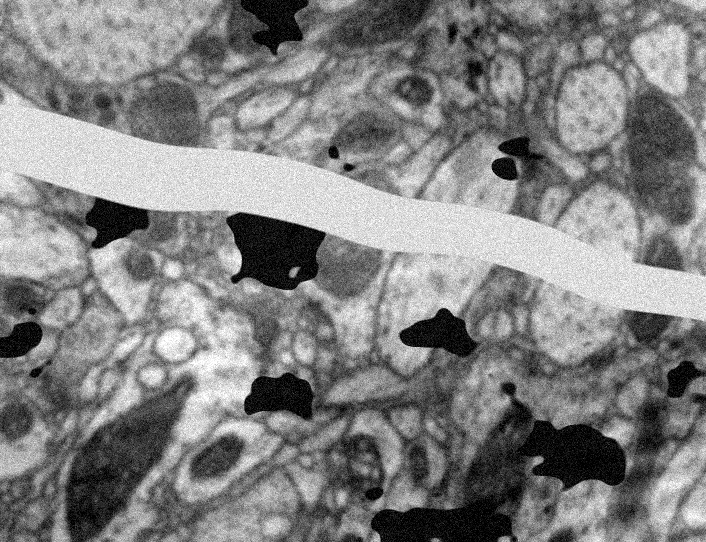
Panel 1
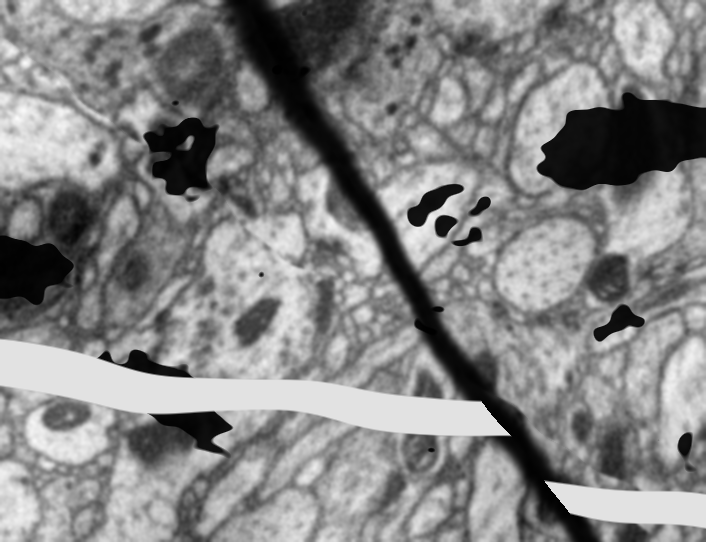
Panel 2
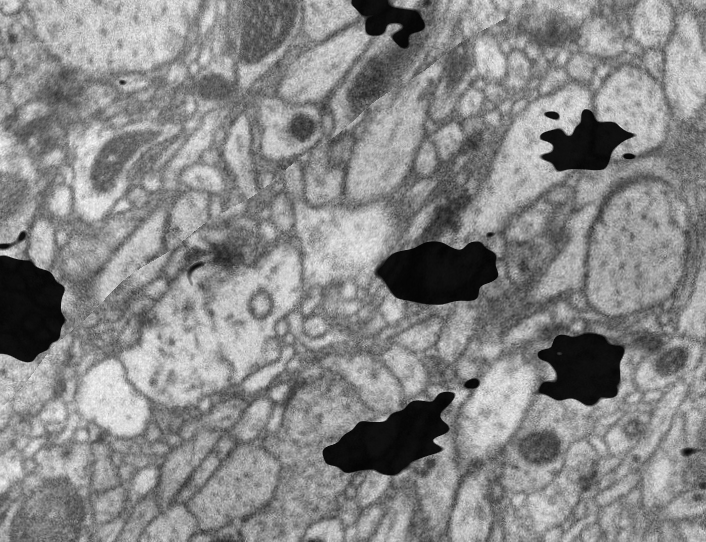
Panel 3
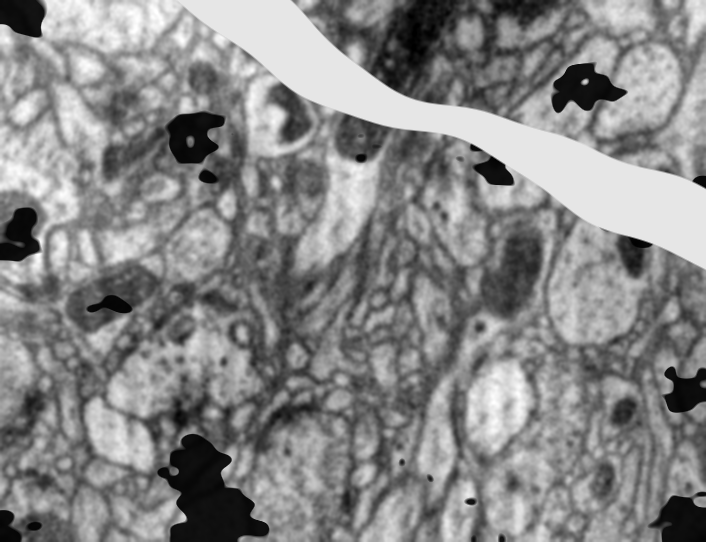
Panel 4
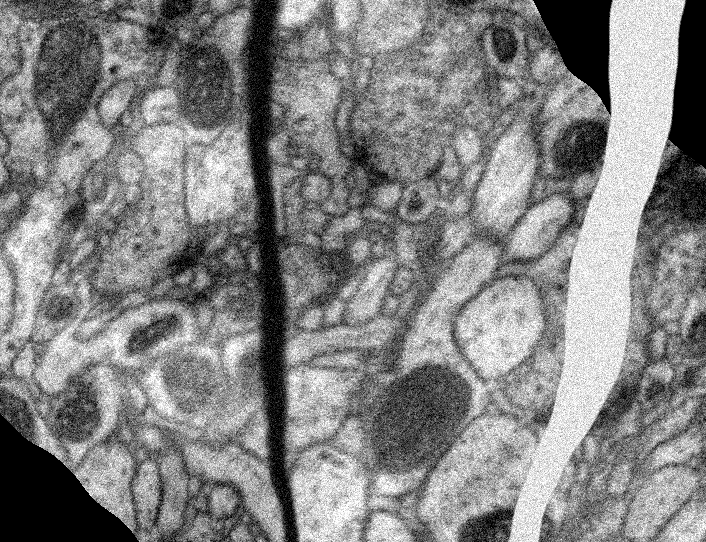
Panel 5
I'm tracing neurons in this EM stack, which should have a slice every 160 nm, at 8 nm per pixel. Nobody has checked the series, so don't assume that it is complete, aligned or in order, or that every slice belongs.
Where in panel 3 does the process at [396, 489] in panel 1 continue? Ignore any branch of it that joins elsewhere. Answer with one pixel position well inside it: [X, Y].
[406, 365]

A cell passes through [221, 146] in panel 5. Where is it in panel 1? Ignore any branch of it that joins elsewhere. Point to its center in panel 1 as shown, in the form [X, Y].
[221, 131]

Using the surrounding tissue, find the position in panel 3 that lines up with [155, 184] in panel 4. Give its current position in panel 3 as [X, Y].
[148, 172]

